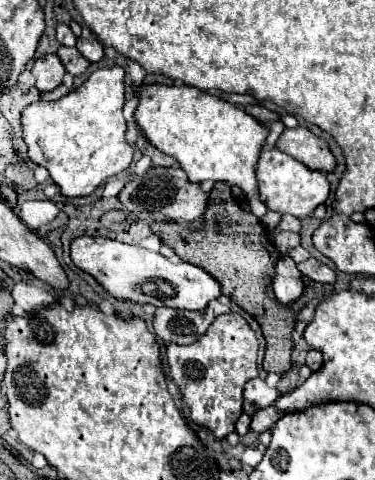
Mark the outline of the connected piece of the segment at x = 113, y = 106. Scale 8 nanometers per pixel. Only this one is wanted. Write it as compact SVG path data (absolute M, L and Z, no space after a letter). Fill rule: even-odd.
M104 67L96 69L80 89L74 89L74 93L52 103L32 103L24 109L22 125L28 155L36 165L50 171L50 177L60 187L62 195L92 195L102 181L130 167L134 149L124 139L128 129L126 119L122 117L124 89L124 69Z

